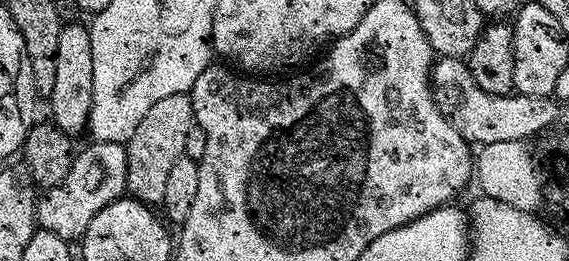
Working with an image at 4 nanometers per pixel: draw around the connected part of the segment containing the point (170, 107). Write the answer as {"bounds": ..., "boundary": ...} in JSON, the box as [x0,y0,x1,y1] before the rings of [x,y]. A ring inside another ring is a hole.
{"bounds":[126,92,196,206],"boundary":[[[187,92],[182,94],[170,94],[167,98],[161,98],[146,110],[142,122],[130,134],[126,145],[126,189],[127,195],[133,200],[141,200],[149,206],[160,206],[164,203],[166,194],[166,177],[174,167],[174,162],[184,155],[186,146],[186,134],[190,134],[190,126],[195,124],[196,115],[192,105],[191,95]]]}

